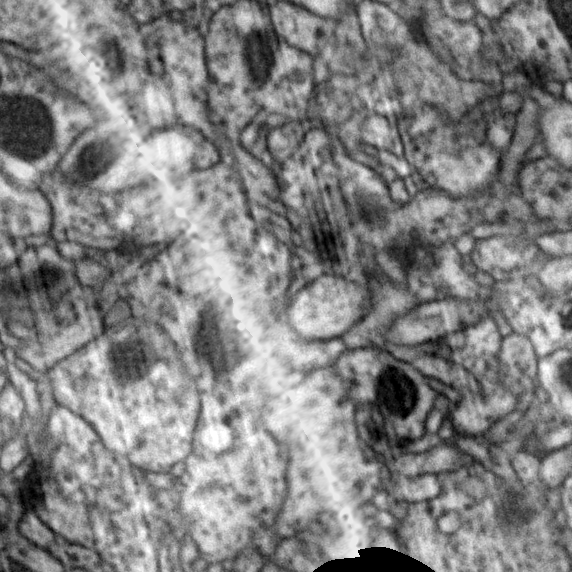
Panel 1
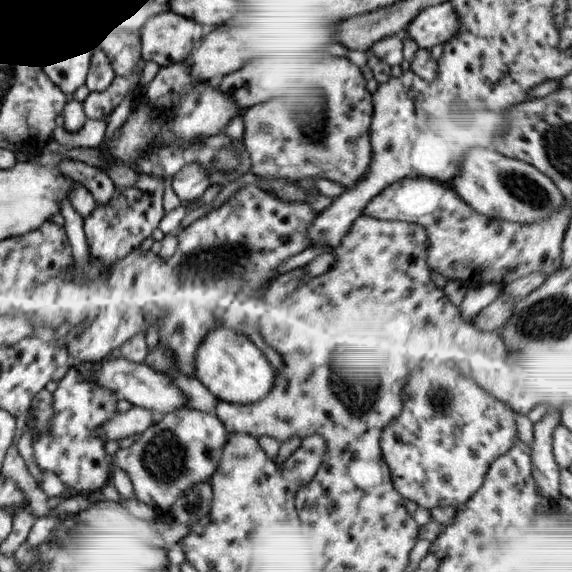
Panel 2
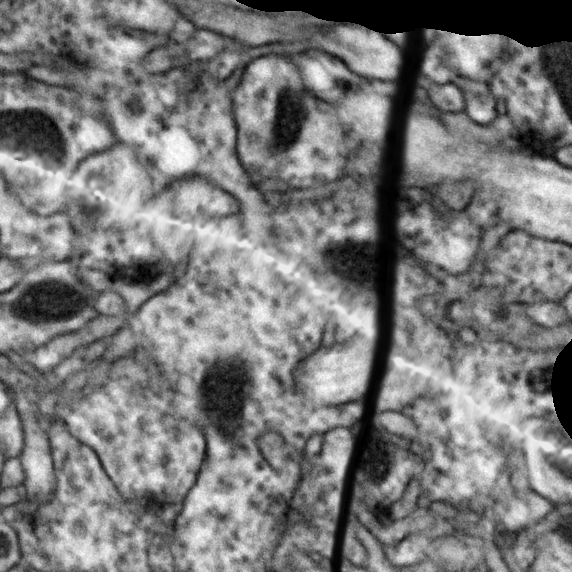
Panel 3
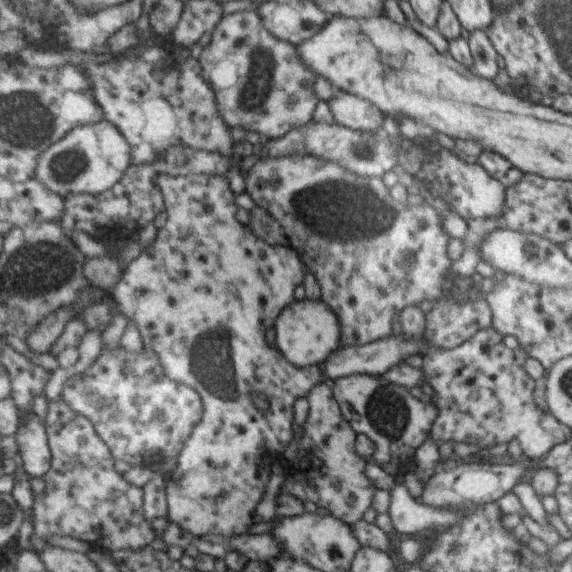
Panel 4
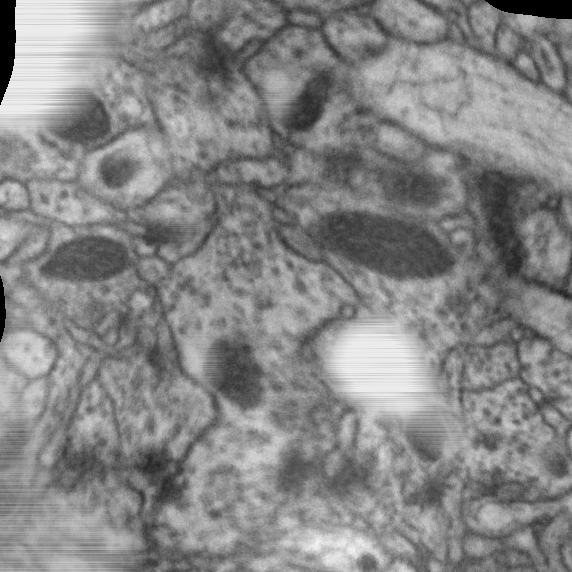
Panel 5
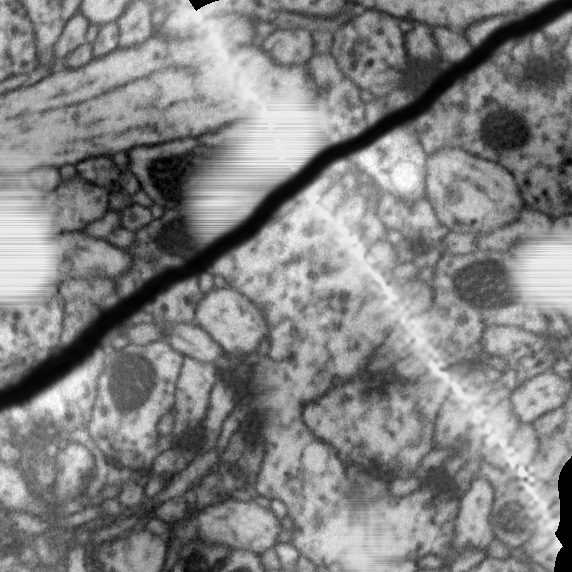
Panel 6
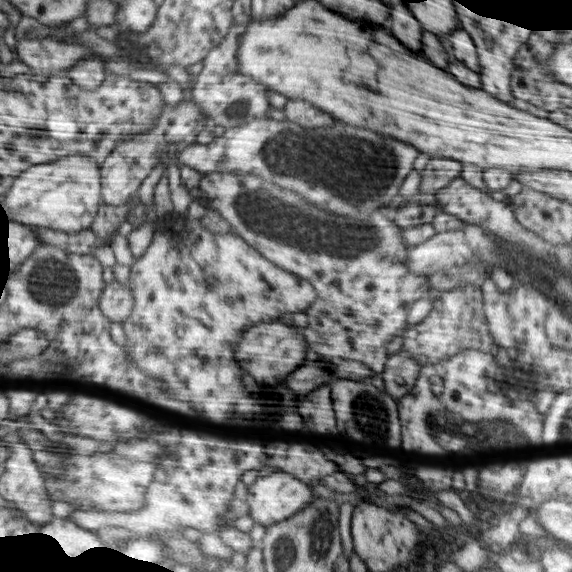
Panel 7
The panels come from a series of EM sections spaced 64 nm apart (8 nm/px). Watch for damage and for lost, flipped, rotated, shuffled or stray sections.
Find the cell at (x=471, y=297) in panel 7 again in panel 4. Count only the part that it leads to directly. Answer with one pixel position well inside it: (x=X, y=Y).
(x=450, y=325)

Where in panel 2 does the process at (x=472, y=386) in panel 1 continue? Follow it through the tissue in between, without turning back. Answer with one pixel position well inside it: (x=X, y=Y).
(x=133, y=421)

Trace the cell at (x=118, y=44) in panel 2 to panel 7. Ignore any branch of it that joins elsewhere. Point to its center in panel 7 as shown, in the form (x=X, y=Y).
(x=404, y=27)

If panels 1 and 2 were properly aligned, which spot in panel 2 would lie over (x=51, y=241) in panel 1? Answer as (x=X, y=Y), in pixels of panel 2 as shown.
(x=555, y=272)

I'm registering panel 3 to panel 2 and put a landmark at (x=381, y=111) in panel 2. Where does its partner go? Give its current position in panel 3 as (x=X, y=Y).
(x=225, y=106)

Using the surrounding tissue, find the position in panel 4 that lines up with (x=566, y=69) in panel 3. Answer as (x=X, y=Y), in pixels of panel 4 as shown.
(x=557, y=24)

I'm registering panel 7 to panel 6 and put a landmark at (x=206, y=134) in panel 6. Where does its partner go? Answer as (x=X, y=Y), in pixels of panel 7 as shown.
(x=337, y=118)

